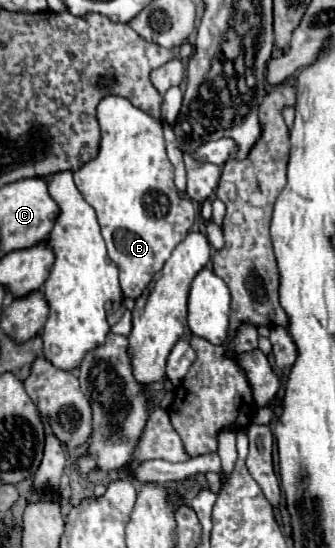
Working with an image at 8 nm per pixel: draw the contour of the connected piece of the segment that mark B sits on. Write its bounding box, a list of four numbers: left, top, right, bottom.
[74,95,196,299]

